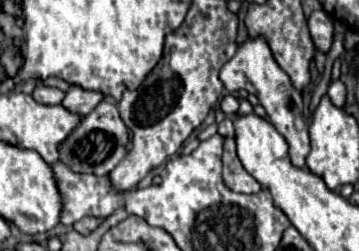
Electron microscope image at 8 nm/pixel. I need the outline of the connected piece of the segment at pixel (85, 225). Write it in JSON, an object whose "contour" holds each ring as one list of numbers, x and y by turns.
{"contour":[[83,217,83,219,79,219,77,223,73,223,73,229,79,231,81,235,87,235,87,233,91,233,93,229,97,229,97,225,99,225,99,219,95,219,95,217]]}

